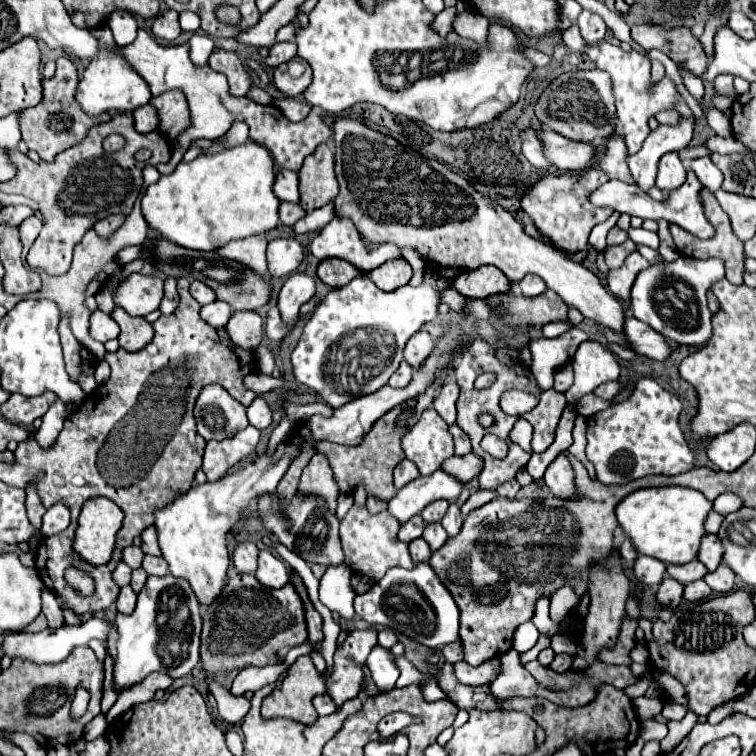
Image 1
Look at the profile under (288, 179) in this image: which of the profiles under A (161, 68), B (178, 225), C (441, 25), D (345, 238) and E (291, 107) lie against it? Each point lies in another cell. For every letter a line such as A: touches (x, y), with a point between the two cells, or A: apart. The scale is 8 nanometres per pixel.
A: touches (287, 168)
B: touches (273, 185)
C: apart
D: apart
E: apart

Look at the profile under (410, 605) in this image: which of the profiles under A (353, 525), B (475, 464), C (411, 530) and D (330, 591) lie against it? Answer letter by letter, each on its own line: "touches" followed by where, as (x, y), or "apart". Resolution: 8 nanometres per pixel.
A: touches (393, 567)
B: apart
C: apart
D: touches (353, 605)

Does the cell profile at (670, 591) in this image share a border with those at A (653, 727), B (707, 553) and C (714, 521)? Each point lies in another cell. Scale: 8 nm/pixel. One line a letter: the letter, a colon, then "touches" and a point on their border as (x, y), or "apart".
A: apart
B: apart
C: apart

